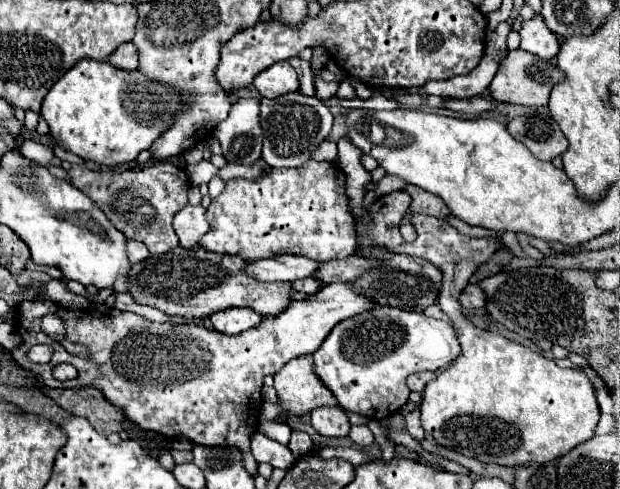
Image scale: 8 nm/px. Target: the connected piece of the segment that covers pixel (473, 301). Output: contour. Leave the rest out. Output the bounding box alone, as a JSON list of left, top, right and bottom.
[460,285,486,309]

